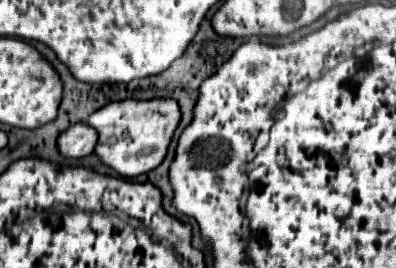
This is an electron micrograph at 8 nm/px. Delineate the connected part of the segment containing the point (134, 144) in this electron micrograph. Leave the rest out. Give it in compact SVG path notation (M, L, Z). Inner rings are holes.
M155 98L155 100L121 100L111 102L89 116L87 124L99 132L99 144L95 146L95 154L103 160L103 164L111 166L121 176L133 178L157 168L167 156L169 142L173 132L181 122L181 110L177 100Z

